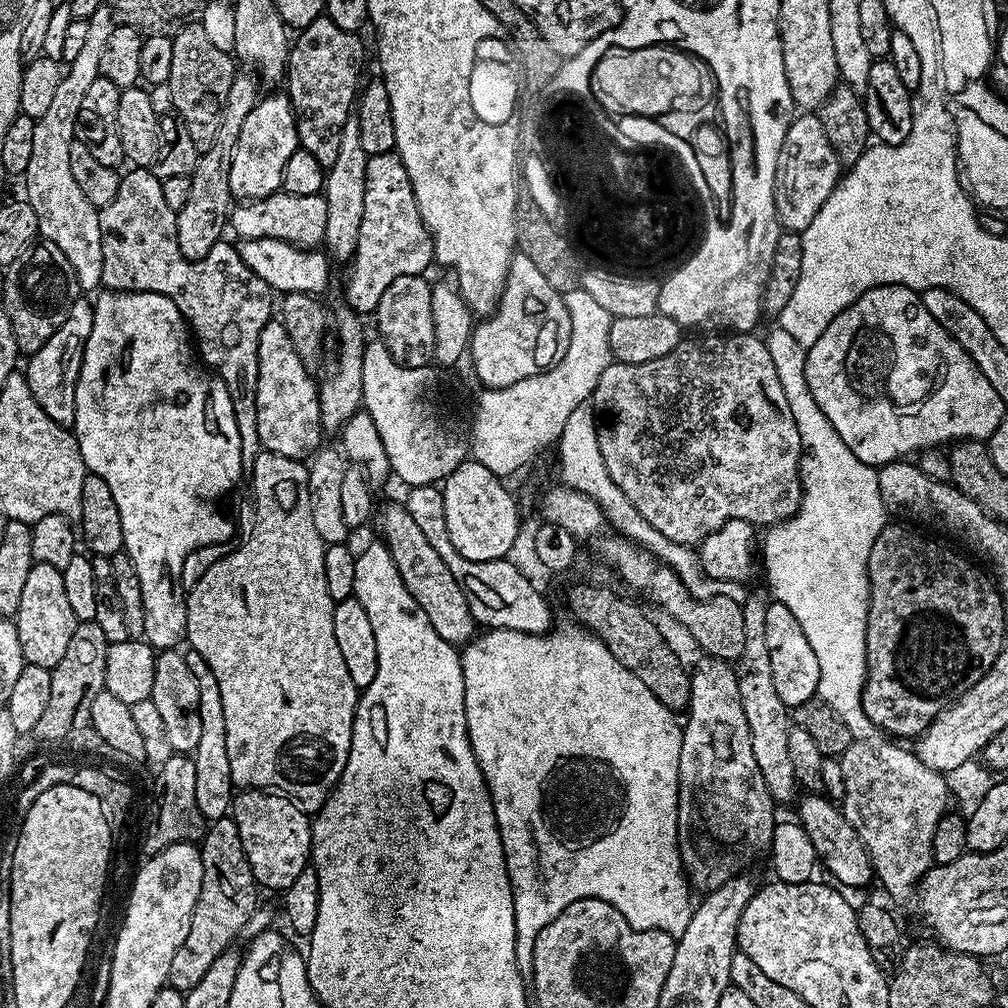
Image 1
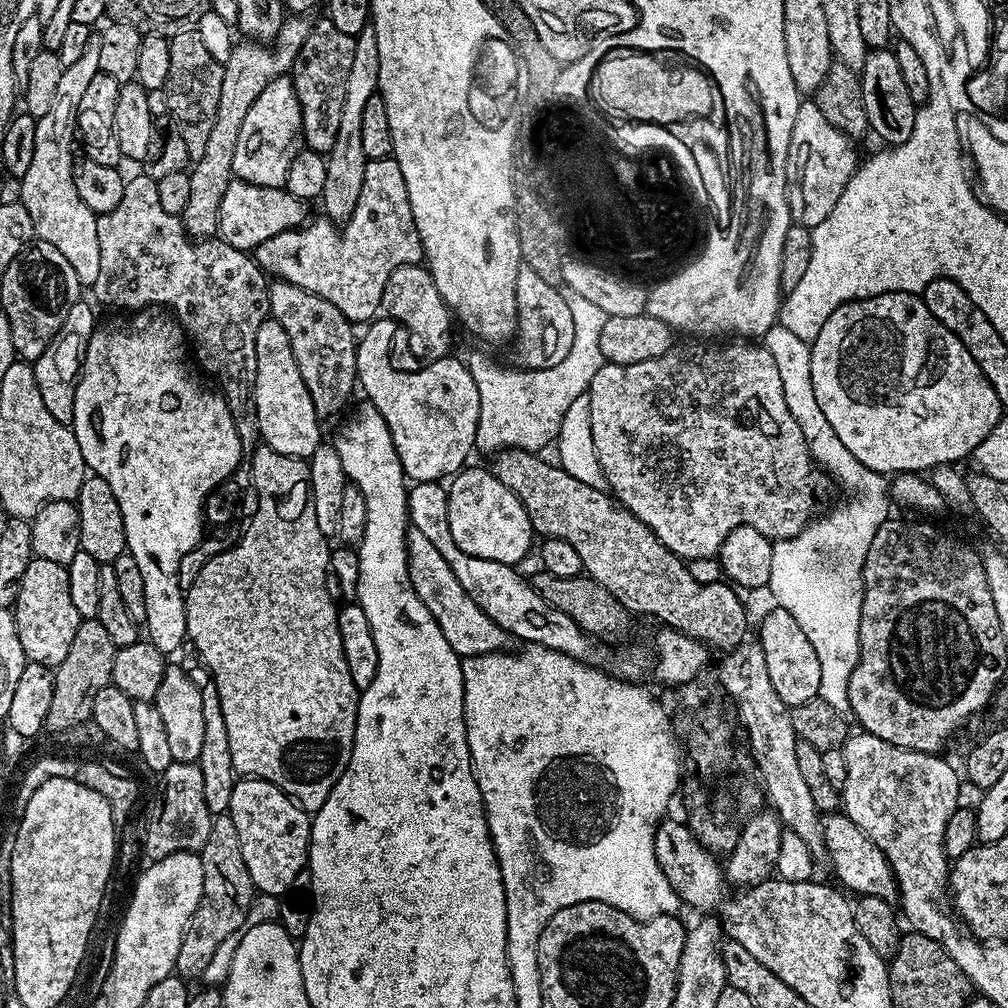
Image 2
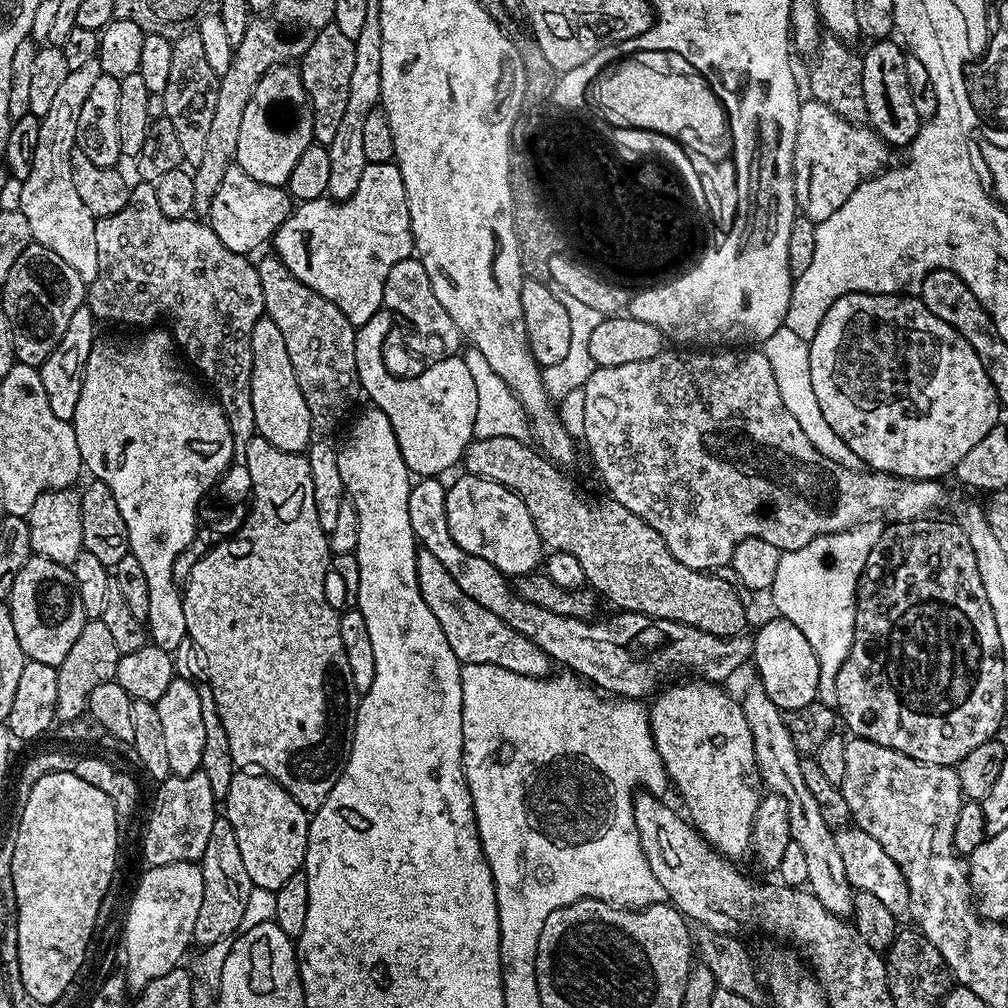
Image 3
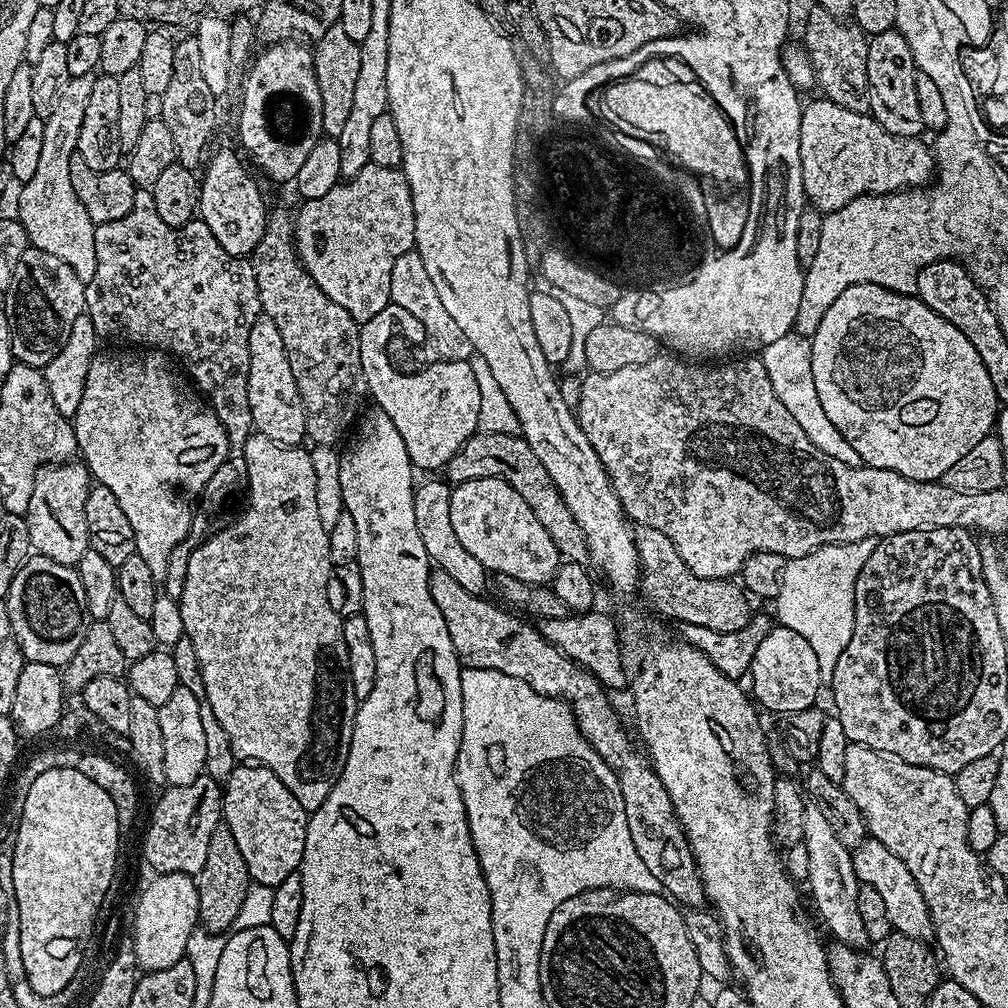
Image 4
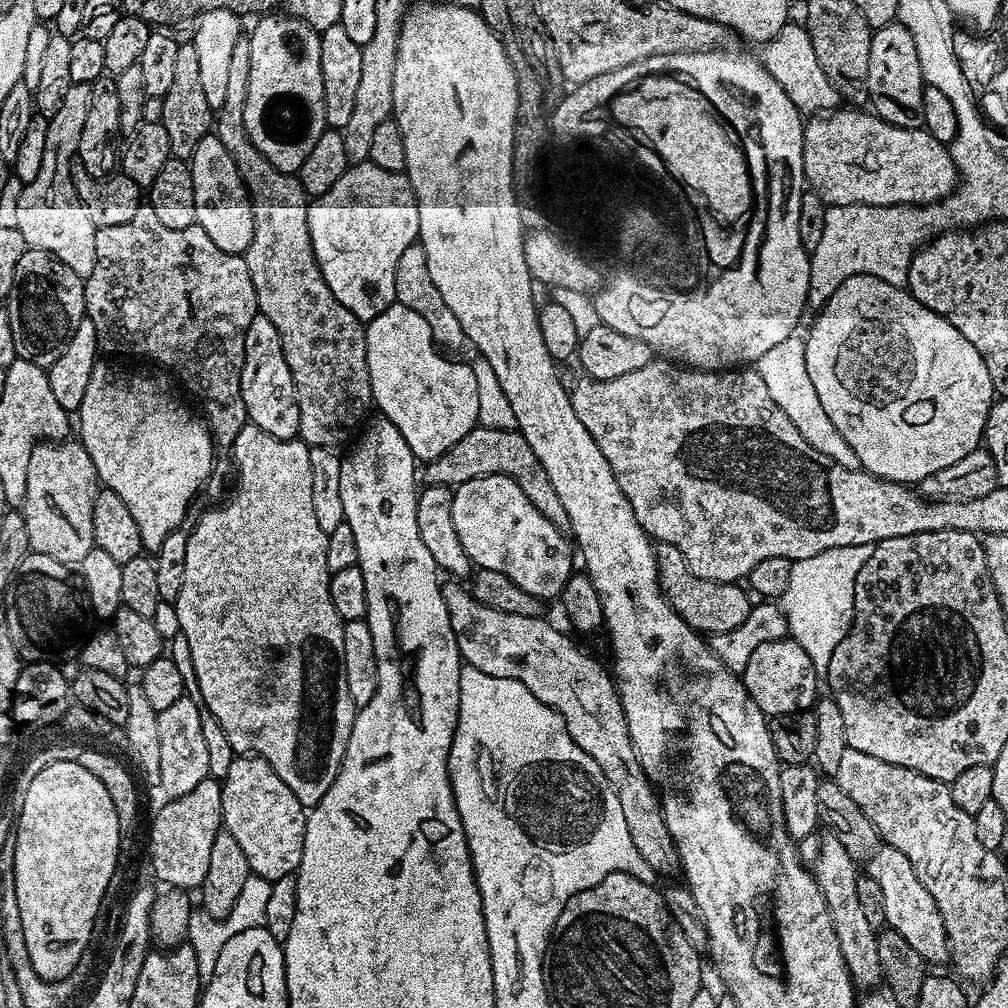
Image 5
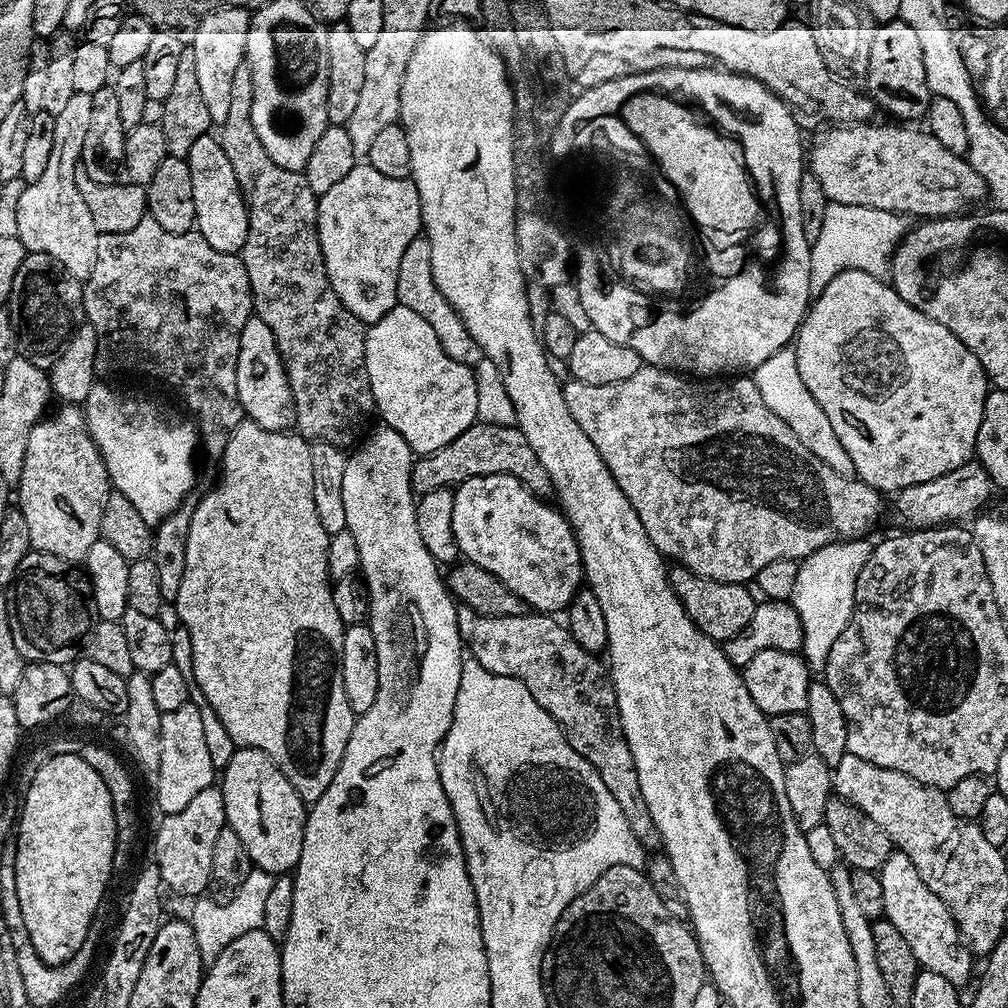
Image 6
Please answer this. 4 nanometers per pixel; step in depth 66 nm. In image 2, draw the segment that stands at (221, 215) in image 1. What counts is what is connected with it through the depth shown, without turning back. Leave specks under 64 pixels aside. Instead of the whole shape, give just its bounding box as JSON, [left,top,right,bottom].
[182,14,313,240]

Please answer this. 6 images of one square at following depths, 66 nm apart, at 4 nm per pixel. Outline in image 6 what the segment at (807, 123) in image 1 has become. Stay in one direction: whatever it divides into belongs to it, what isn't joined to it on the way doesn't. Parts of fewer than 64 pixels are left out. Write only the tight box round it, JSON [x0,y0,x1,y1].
[806,122,986,218]

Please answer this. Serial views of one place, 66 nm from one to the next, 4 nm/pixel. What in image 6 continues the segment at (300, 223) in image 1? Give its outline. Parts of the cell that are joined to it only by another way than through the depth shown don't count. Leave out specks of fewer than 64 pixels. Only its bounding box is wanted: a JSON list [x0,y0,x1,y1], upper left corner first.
[186,134,248,253]

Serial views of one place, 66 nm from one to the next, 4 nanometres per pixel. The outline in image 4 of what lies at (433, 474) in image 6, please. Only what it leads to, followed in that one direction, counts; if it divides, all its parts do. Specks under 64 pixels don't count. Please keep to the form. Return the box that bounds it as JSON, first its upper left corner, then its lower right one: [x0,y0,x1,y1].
[442,430,585,562]

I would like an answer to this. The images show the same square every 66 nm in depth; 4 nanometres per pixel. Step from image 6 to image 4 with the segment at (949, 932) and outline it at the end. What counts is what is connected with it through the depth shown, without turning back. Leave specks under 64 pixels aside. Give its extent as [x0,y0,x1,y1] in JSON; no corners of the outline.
[851,838,933,941]

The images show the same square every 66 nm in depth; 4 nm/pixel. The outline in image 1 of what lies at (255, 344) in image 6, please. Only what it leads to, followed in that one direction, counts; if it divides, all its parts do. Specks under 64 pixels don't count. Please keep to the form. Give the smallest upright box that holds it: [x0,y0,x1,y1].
[256,318,321,461]

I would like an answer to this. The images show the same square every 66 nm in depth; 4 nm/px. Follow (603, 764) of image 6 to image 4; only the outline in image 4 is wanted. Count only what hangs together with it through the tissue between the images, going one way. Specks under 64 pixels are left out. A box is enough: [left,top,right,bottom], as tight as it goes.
[428,571,706,908]

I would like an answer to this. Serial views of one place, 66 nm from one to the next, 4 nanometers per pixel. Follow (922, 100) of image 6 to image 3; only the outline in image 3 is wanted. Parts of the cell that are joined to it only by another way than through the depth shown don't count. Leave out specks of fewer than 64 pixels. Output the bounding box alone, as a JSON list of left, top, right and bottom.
[862,38,922,146]

